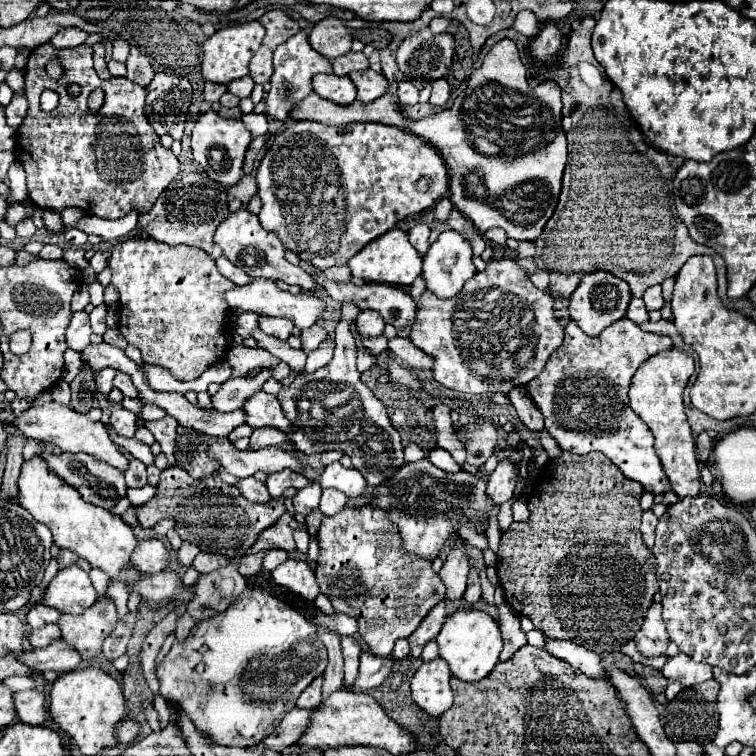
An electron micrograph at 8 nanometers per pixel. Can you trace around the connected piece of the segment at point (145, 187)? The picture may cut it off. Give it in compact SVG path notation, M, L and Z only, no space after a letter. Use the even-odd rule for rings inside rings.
M45 43L29 55L25 73L29 109L15 133L15 157L27 173L29 201L51 211L79 207L87 215L101 219L119 219L129 211L147 213L179 173L179 161L161 145L151 123L145 119L145 87L125 77L101 81L93 69L91 53L93 49L87 43L73 49L57 49ZM55 57L65 71L61 79L47 75L47 63ZM71 83L81 85L77 99L67 95ZM95 87L105 91L105 103L97 113L91 113L87 109L87 97ZM45 89L59 95L59 105L53 113L45 113L39 107L39 97Z

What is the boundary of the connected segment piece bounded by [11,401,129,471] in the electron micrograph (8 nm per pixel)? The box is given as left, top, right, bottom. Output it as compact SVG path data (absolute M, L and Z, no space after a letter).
M55 401L51 403L45 403L45 405L31 405L27 411L23 411L21 415L17 415L11 425L15 425L25 437L31 437L35 441L47 441L47 443L53 443L57 447L61 447L63 451L69 451L69 453L89 453L113 467L117 467L119 471L125 471L129 461L127 457L119 451L119 447L109 439L103 423L97 423L97 421L91 421L87 415L81 415L81 413L75 413L71 411L69 407L65 405L59 405Z

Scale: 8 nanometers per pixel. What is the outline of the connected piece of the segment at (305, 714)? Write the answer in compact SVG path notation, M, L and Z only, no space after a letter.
M293 709L285 715L285 719L279 723L277 731L273 731L271 737L267 737L267 741L263 741L265 747L271 747L275 751L281 751L285 749L287 745L293 745L299 737L301 737L301 731L305 731L307 727L307 721L309 721L309 715L313 715L315 709Z

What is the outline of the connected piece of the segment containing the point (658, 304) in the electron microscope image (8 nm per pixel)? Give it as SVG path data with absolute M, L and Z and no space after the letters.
M661 285L657 287L649 287L649 291L645 291L643 295L643 301L647 305L647 311L653 311L653 309L661 309L663 307L663 295L661 295Z

